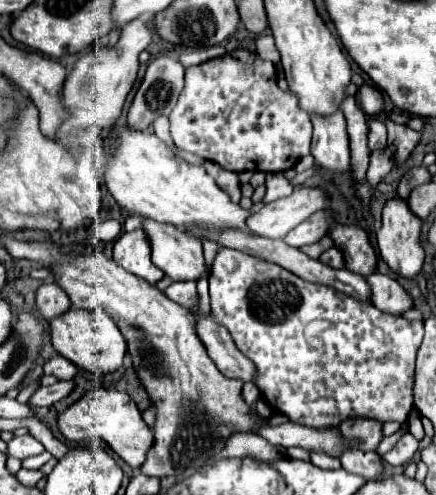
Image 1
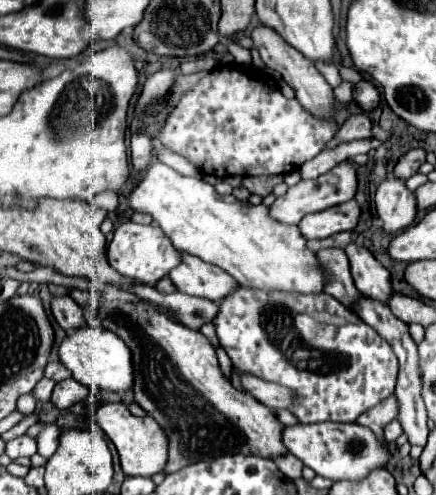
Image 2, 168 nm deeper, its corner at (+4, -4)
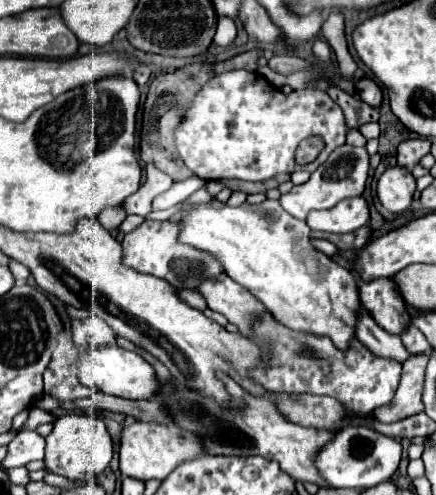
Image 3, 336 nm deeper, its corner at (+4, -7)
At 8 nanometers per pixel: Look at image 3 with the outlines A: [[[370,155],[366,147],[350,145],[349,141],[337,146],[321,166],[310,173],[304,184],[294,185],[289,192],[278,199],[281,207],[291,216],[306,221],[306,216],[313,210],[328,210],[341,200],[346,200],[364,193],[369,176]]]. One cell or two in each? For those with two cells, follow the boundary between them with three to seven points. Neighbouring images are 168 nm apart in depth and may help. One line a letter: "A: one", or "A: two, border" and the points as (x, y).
A: one

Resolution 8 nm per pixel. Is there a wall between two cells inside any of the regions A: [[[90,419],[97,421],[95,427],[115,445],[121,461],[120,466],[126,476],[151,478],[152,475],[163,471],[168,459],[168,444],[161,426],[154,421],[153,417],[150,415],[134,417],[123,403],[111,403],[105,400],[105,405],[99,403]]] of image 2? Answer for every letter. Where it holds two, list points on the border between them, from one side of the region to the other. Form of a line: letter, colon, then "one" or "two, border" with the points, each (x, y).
A: one

